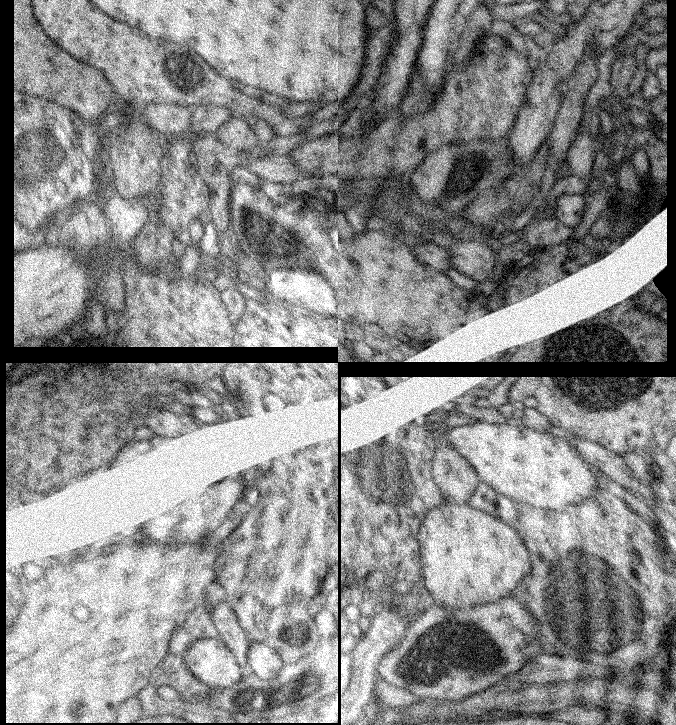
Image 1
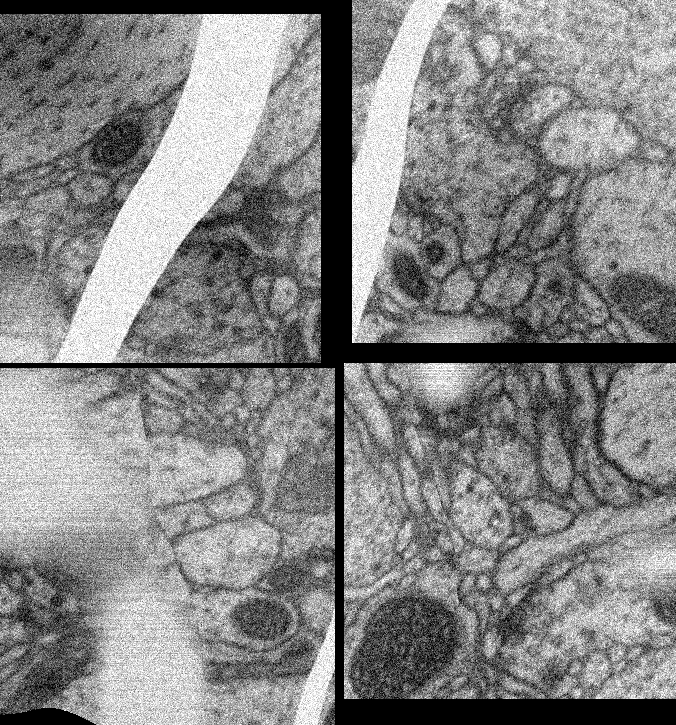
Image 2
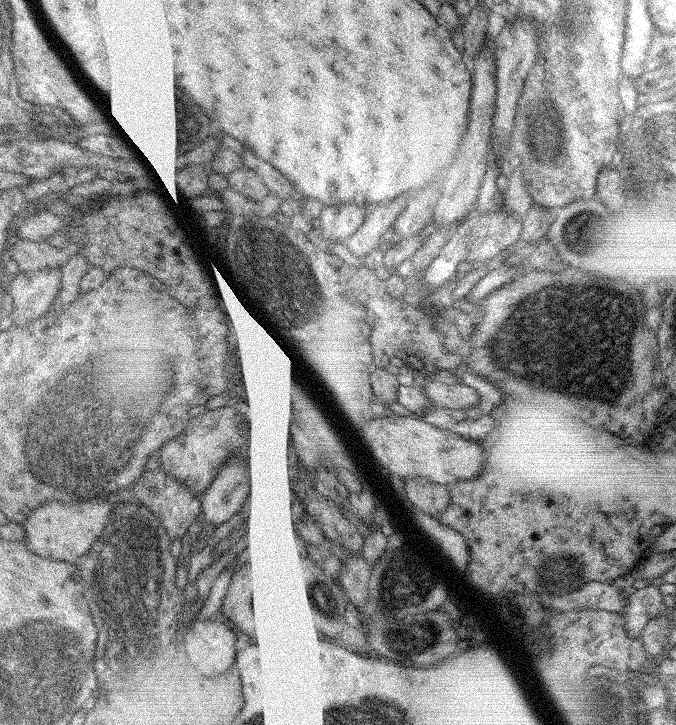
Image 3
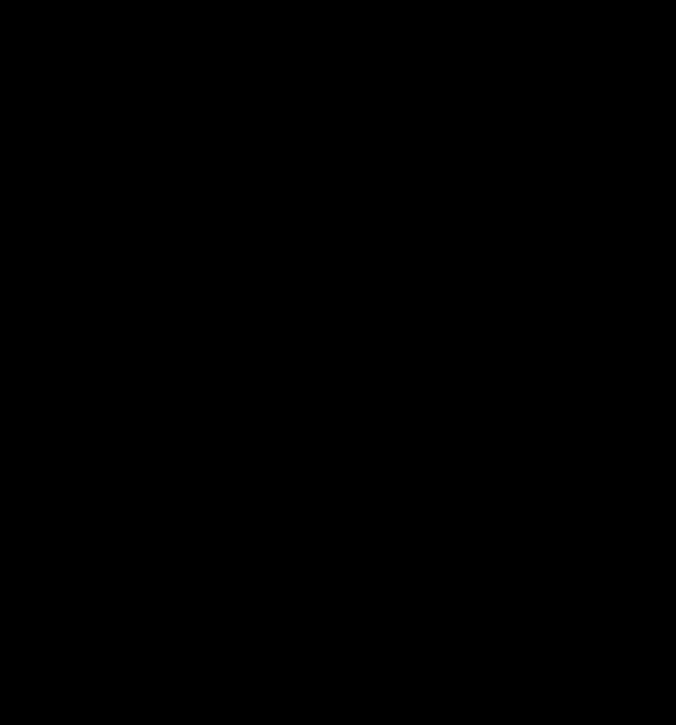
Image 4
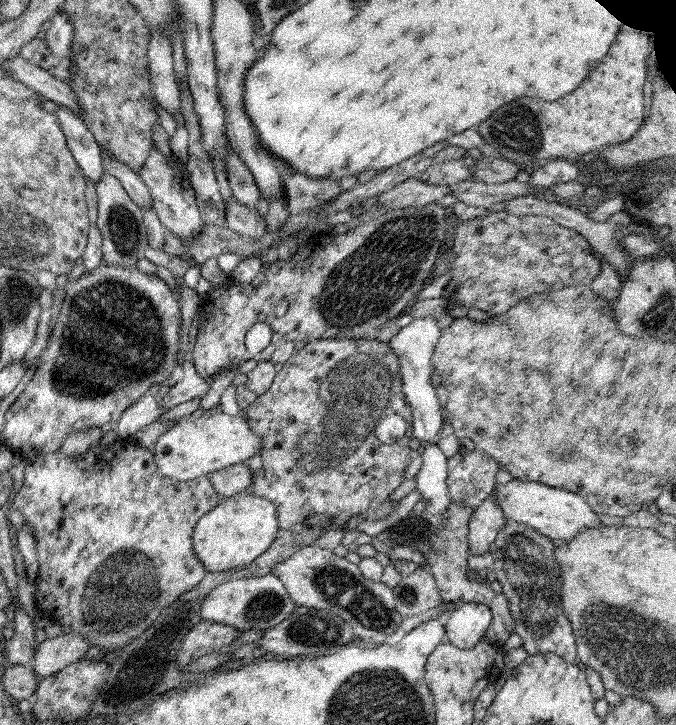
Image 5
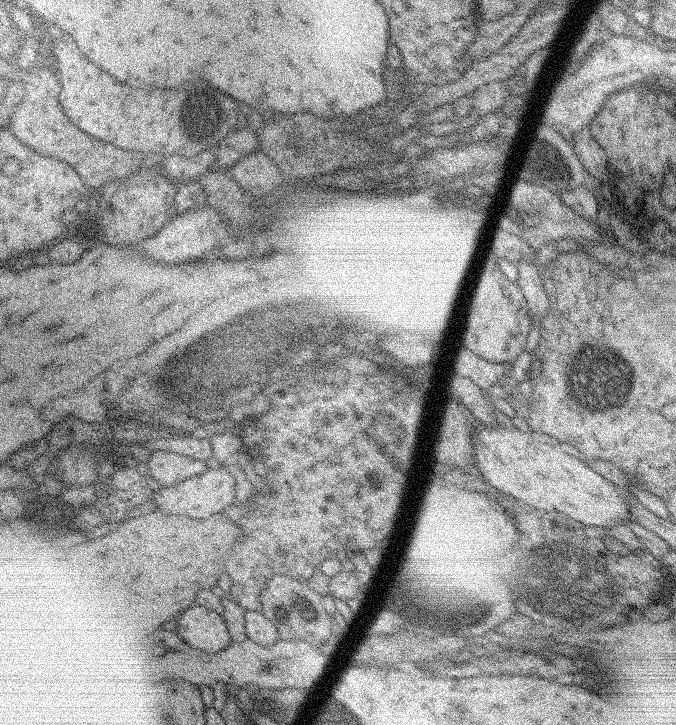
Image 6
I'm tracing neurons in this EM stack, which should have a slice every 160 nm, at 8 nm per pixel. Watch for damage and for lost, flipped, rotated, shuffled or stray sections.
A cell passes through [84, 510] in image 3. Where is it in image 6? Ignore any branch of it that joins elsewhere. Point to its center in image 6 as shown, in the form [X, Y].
[207, 495]

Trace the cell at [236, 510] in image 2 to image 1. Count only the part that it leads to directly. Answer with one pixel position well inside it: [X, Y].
[455, 476]

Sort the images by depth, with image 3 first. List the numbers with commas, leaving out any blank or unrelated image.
3, 5, 2, 1, 6

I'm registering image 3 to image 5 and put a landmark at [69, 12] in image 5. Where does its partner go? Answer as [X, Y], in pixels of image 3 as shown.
[609, 46]

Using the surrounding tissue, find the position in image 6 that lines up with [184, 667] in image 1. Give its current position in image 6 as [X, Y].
[185, 632]

